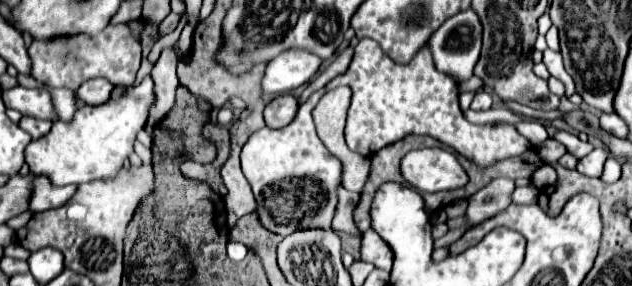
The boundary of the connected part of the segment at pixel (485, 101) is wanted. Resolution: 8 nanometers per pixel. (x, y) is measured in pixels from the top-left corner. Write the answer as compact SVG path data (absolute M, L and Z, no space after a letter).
M479 90L479 92L475 92L475 98L471 102L471 110L489 110L491 104L493 104L493 98Z

